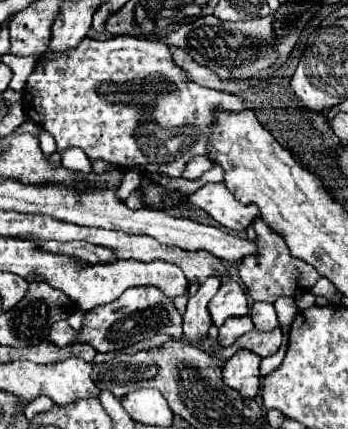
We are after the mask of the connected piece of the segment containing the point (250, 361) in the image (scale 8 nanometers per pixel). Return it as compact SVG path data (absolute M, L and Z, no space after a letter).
M248 349L236 351L222 369L224 383L240 391L244 397L256 397L260 389L260 361L262 357Z

